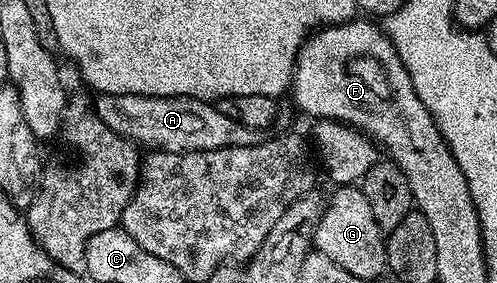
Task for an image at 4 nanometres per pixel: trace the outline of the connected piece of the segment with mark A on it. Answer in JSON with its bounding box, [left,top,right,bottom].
[94,93,260,153]

